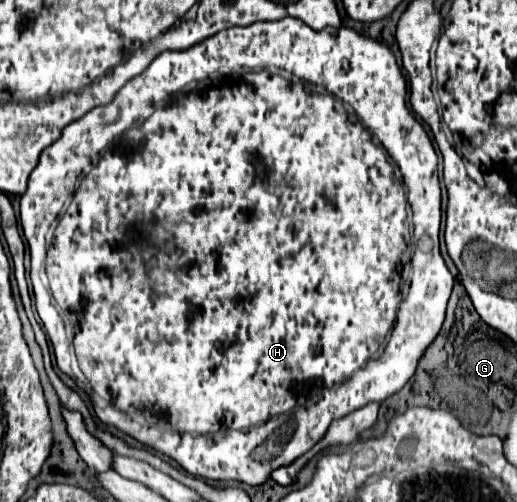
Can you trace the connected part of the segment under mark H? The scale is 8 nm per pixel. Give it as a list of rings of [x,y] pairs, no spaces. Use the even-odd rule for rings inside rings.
[[[282,18],[282,20],[278,20],[278,22],[254,22],[254,24],[250,24],[250,26],[246,26],[246,28],[228,28],[228,29],[226,29],[226,30],[222,30],[222,31],[220,31],[220,32],[218,32],[218,34],[214,34],[214,36],[212,36],[212,38],[206,38],[206,40],[202,40],[202,42],[198,42],[198,44],[194,44],[194,48],[188,48],[188,50],[186,50],[186,52],[162,52],[162,56],[156,56],[156,58],[154,58],[154,64],[152,64],[152,66],[150,66],[150,68],[148,68],[148,70],[146,70],[146,72],[142,72],[142,76],[136,76],[136,78],[134,78],[134,80],[130,80],[130,82],[128,82],[128,84],[126,84],[126,88],[122,88],[122,92],[118,92],[118,96],[114,96],[114,100],[112,100],[112,102],[110,102],[110,104],[106,104],[106,106],[102,106],[102,108],[92,108],[92,110],[90,110],[90,112],[88,112],[88,114],[86,114],[86,116],[82,116],[82,120],[76,120],[76,122],[74,122],[74,124],[68,124],[68,126],[66,126],[66,128],[64,128],[64,132],[62,132],[62,136],[60,136],[60,140],[56,140],[56,142],[54,142],[54,144],[52,144],[52,146],[50,146],[50,148],[46,148],[46,152],[42,152],[42,156],[40,156],[40,162],[38,162],[38,168],[34,168],[34,172],[32,172],[32,174],[30,174],[30,180],[28,180],[28,190],[26,190],[26,192],[24,192],[24,194],[22,194],[22,200],[20,200],[20,224],[21,224],[21,226],[22,226],[22,229],[23,229],[23,232],[24,232],[24,236],[26,236],[26,240],[28,240],[28,244],[30,244],[30,254],[32,254],[32,284],[34,284],[34,304],[35,304],[35,308],[36,308],[36,311],[37,311],[37,313],[38,313],[38,316],[39,316],[39,318],[40,318],[40,320],[41,320],[41,322],[42,322],[42,324],[43,324],[43,329],[44,329],[44,332],[46,332],[46,336],[48,336],[48,338],[50,338],[50,342],[52,342],[52,346],[54,346],[54,354],[56,354],[56,364],[58,364],[58,368],[60,368],[60,370],[62,370],[62,372],[64,372],[64,374],[68,374],[68,376],[72,376],[72,348],[74,348],[74,354],[76,354],[76,360],[78,360],[78,368],[80,368],[80,372],[82,372],[82,376],[84,376],[84,380],[86,380],[86,382],[88,382],[88,388],[90,388],[90,394],[92,394],[92,398],[94,398],[94,400],[92,400],[92,404],[94,404],[94,412],[96,412],[96,416],[98,416],[98,420],[100,420],[100,422],[104,422],[104,424],[108,424],[108,426],[114,426],[114,428],[118,428],[118,430],[120,430],[120,432],[124,432],[124,434],[128,434],[128,436],[132,436],[132,438],[134,438],[134,440],[138,440],[138,442],[142,442],[142,444],[144,444],[144,446],[148,446],[148,448],[152,448],[152,450],[156,450],[156,452],[160,452],[160,454],[164,454],[164,456],[168,456],[168,458],[172,458],[172,460],[176,460],[176,462],[178,462],[178,464],[180,464],[180,466],[182,466],[182,468],[184,468],[184,470],[186,470],[186,472],[188,472],[188,474],[192,474],[192,476],[200,476],[200,478],[206,478],[206,480],[214,480],[214,482],[244,482],[244,484],[250,484],[250,486],[262,486],[262,484],[264,484],[264,482],[266,482],[266,480],[268,480],[268,478],[270,478],[270,474],[272,474],[272,470],[274,470],[274,468],[280,468],[280,466],[290,466],[290,464],[292,464],[292,462],[294,462],[294,460],[296,460],[296,458],[300,458],[300,456],[302,456],[302,454],[306,454],[306,452],[308,452],[308,450],[310,450],[310,448],[312,448],[312,446],[314,446],[314,444],[316,444],[316,442],[320,442],[320,440],[322,440],[322,436],[324,436],[324,434],[326,434],[326,430],[328,430],[328,426],[330,426],[330,422],[332,422],[332,420],[336,420],[336,418],[344,418],[344,416],[348,416],[348,414],[350,414],[350,412],[354,412],[354,410],[358,410],[358,408],[362,408],[362,406],[366,406],[366,404],[368,404],[368,402],[378,402],[378,404],[382,404],[382,402],[384,402],[384,400],[386,400],[386,398],[390,398],[390,396],[392,396],[392,394],[396,394],[396,392],[400,392],[400,390],[402,390],[402,388],[404,388],[404,386],[406,386],[406,382],[408,382],[408,380],[410,380],[410,378],[412,378],[412,376],[414,376],[414,372],[416,372],[416,366],[418,366],[418,362],[420,362],[420,358],[422,358],[422,356],[424,356],[424,352],[426,352],[426,348],[428,348],[428,346],[430,346],[430,344],[432,344],[432,342],[434,342],[434,338],[436,338],[436,336],[438,336],[438,332],[440,332],[440,328],[442,328],[442,322],[444,322],[444,314],[446,314],[446,304],[448,304],[448,298],[450,298],[450,292],[452,292],[452,282],[454,282],[454,278],[452,278],[452,274],[451,274],[451,273],[450,273],[450,271],[449,271],[449,269],[448,269],[448,267],[447,267],[447,266],[446,266],[446,263],[445,263],[445,261],[444,261],[444,258],[443,258],[443,257],[442,257],[442,255],[441,255],[441,252],[440,252],[440,241],[439,241],[439,232],[440,232],[440,223],[441,223],[441,214],[442,214],[442,210],[441,210],[441,206],[442,206],[442,190],[440,190],[440,180],[439,180],[439,175],[438,175],[438,172],[436,172],[436,170],[438,170],[438,168],[436,168],[436,166],[439,166],[439,162],[438,162],[438,156],[437,156],[437,154],[436,154],[436,152],[434,152],[434,148],[432,148],[432,142],[430,142],[430,138],[428,138],[428,134],[426,134],[426,130],[424,130],[424,128],[422,128],[422,124],[420,124],[420,122],[418,122],[418,120],[416,120],[416,118],[414,118],[414,116],[412,116],[412,114],[410,114],[410,110],[408,110],[408,108],[406,108],[406,80],[404,80],[404,76],[402,76],[402,72],[400,72],[400,68],[398,68],[398,62],[396,62],[396,56],[394,56],[394,54],[392,54],[392,50],[390,50],[390,48],[388,48],[388,46],[386,46],[386,44],[382,44],[382,42],[378,42],[378,40],[374,40],[374,38],[370,38],[370,36],[362,36],[362,34],[358,34],[358,32],[354,32],[354,30],[350,30],[350,28],[332,28],[332,26],[326,26],[326,28],[322,28],[322,30],[312,30],[312,28],[310,28],[310,26],[306,26],[306,24],[304,24],[304,22],[302,22],[302,20],[298,20],[298,18]],[[344,60],[346,60],[346,62],[348,62],[348,66],[350,66],[350,70],[348,70],[348,72],[346,72],[346,70],[344,70],[344,68],[342,68],[342,62],[344,62]],[[256,76],[274,76],[274,86],[272,86],[272,88],[270,88],[270,86],[268,86],[268,88],[256,88]],[[202,80],[212,80],[212,82],[208,82],[208,84],[206,84],[206,86],[202,86],[202,88],[198,88],[198,90],[194,90],[194,92],[188,92],[188,90],[186,90],[186,86],[190,86],[190,84],[192,84],[192,82],[202,82]],[[342,100],[344,100],[344,102],[346,102],[346,104],[350,104],[350,106],[352,106],[352,108],[354,108],[354,110],[358,110],[358,114],[360,114],[360,116],[362,116],[362,120],[364,120],[364,124],[366,124],[366,126],[364,126],[364,124],[362,124],[362,120],[360,120],[360,116],[356,116],[356,112],[350,112],[350,108],[346,108],[346,104],[342,104]],[[224,102],[226,102],[226,104],[228,104],[228,106],[238,106],[238,104],[240,104],[240,108],[236,108],[236,110],[234,110],[234,108],[232,108],[232,110],[228,110],[228,112],[226,112],[226,110],[224,110],[224,108],[220,108],[220,106],[222,106],[222,104],[224,104]],[[152,112],[162,112],[162,114],[160,114],[160,116],[164,116],[164,118],[160,118],[160,116],[156,116],[156,118],[152,118]],[[366,128],[368,128],[368,130],[370,130],[370,132],[372,132],[372,134],[376,134],[376,136],[378,136],[378,140],[380,140],[380,144],[382,144],[382,146],[384,146],[384,148],[386,148],[386,150],[388,150],[388,154],[390,154],[390,156],[392,156],[392,158],[394,158],[394,162],[396,162],[396,164],[398,164],[398,166],[400,166],[400,170],[402,170],[402,176],[404,176],[404,180],[406,180],[406,184],[408,184],[408,187],[406,187],[406,188],[407,188],[407,191],[408,191],[408,203],[409,203],[409,206],[410,206],[410,208],[411,208],[411,210],[412,210],[412,225],[413,225],[413,229],[414,229],[414,234],[416,234],[416,250],[414,250],[414,256],[412,256],[412,282],[410,282],[410,292],[408,292],[408,296],[406,296],[406,300],[404,300],[404,302],[402,302],[402,296],[400,296],[400,284],[402,284],[402,268],[404,268],[404,256],[408,256],[408,252],[406,252],[406,248],[408,248],[408,244],[406,244],[406,239],[407,239],[407,238],[406,238],[406,237],[410,237],[410,235],[411,235],[411,234],[412,234],[412,227],[411,227],[411,223],[410,223],[410,221],[409,221],[409,219],[408,219],[408,214],[407,214],[407,197],[406,197],[406,193],[405,193],[405,191],[404,191],[404,188],[403,188],[403,186],[402,186],[402,182],[400,182],[400,181],[399,181],[399,180],[398,180],[398,178],[396,178],[396,176],[394,176],[394,162],[390,162],[390,160],[388,160],[388,154],[386,154],[386,152],[384,152],[384,150],[382,150],[382,148],[380,148],[380,146],[374,146],[374,142],[372,142],[372,136],[370,136],[370,132],[368,132],[368,130],[366,130]],[[184,132],[186,132],[186,134],[188,134],[188,136],[190,136],[190,142],[192,142],[192,138],[196,138],[196,136],[198,136],[198,142],[200,142],[200,136],[202,136],[202,142],[204,142],[204,144],[184,144],[184,140],[182,140],[182,138],[184,138]],[[158,212],[161,212],[161,213],[162,213],[162,214],[164,214],[164,216],[166,216],[166,218],[158,218],[158,221],[157,221],[157,216],[158,216]],[[334,238],[336,238],[336,246],[338,246],[338,248],[334,248],[334,252],[332,252],[332,254],[330,254],[330,240],[334,240]],[[172,260],[174,260],[174,266],[178,266],[178,268],[174,268],[174,288],[172,288]],[[372,262],[384,262],[384,264],[382,264],[382,266],[378,266],[378,264],[376,264],[376,270],[374,270],[374,266],[372,266],[372,270],[370,270],[370,268],[366,268],[366,264],[372,264]],[[390,331],[391,331],[391,336],[390,336],[390,339],[389,339],[389,341],[388,341],[388,342],[387,342],[387,344],[386,344],[386,348],[384,348],[384,350],[382,350],[382,354],[380,354],[380,356],[376,356],[376,358],[374,358],[374,360],[370,360],[370,364],[365,364],[365,361],[366,361],[366,360],[367,360],[367,359],[368,359],[368,358],[372,358],[372,356],[374,356],[374,354],[375,354],[375,353],[376,353],[376,352],[377,352],[377,351],[378,351],[378,349],[379,349],[379,348],[380,348],[380,344],[382,344],[382,342],[384,342],[384,340],[386,340],[386,336],[387,336],[387,334],[388,334],[388,333],[389,333],[389,332],[390,332]],[[276,430],[280,430],[280,432],[284,432],[284,448],[282,448],[282,446],[280,446],[280,448],[276,448],[276,450],[274,450],[274,452],[270,452],[270,454],[266,454],[266,458],[264,458],[264,456],[262,456],[262,452],[256,452],[256,450],[258,450],[258,448],[260,448],[260,446],[262,446],[262,444],[266,444],[266,442],[268,442],[268,438],[270,438],[270,436],[272,436],[272,434],[274,434],[274,432],[275,432],[275,431],[276,431]]]

